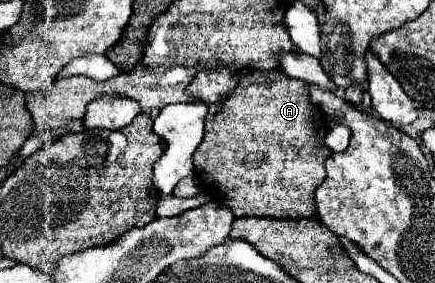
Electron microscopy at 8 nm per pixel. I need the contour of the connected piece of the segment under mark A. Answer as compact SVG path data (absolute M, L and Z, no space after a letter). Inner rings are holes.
M274 70L274 72L250 72L246 76L240 78L238 88L224 98L218 104L210 104L208 106L208 114L206 114L206 132L202 138L202 144L196 148L194 152L194 166L196 166L196 178L200 178L202 190L218 204L230 208L234 212L236 218L240 216L260 216L260 218L312 218L316 216L316 204L314 204L314 190L324 182L326 178L326 170L324 170L324 162L326 158L332 154L332 150L324 144L324 138L328 134L330 126L326 120L326 114L314 106L310 102L308 96L308 86L306 82L300 82L298 78L290 78L286 76L282 70Z

